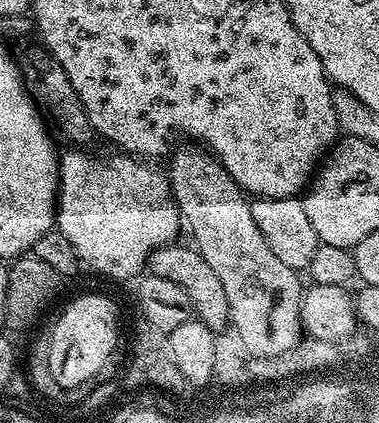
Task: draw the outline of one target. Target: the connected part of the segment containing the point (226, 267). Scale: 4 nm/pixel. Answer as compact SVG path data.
M185 145L170 156L167 167L168 181L171 184L172 197L179 208L182 220L189 225L193 235L195 248L205 263L216 272L221 279L222 287L229 301L230 324L232 330L241 331L245 343L261 355L273 355L283 347L291 347L302 332L300 323L300 305L305 292L301 285L300 274L293 268L282 263L281 259L269 248L269 243L262 235L253 219L252 209L248 196L243 192L232 176L225 171L217 157L200 148Z

